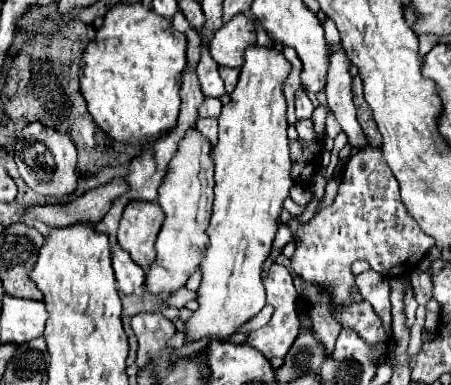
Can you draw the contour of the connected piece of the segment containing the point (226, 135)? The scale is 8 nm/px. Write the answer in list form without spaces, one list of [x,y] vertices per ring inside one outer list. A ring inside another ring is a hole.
[[[253,46],[245,50],[245,64],[241,68],[239,82],[231,92],[231,100],[221,108],[219,114],[219,140],[213,148],[215,162],[215,202],[213,214],[207,226],[207,248],[205,258],[201,260],[201,284],[197,288],[199,308],[189,320],[185,320],[185,344],[207,338],[227,340],[231,338],[245,322],[261,312],[265,306],[265,288],[261,282],[263,264],[271,254],[273,240],[279,228],[279,214],[285,198],[293,186],[289,176],[291,158],[289,158],[289,140],[287,140],[287,118],[285,118],[285,98],[283,82],[289,74],[289,62],[281,52],[273,48]]]

